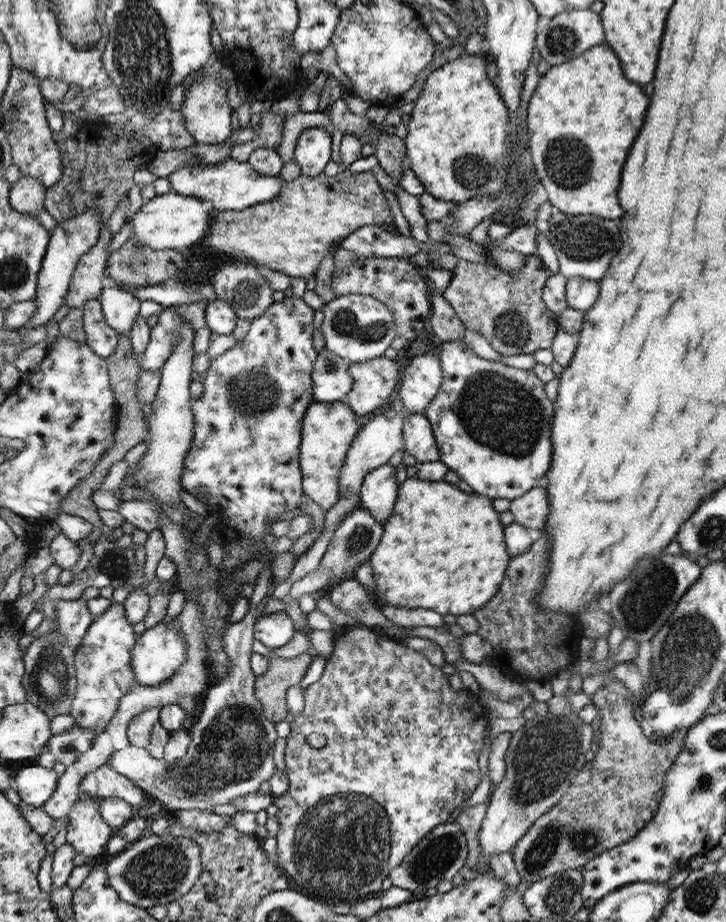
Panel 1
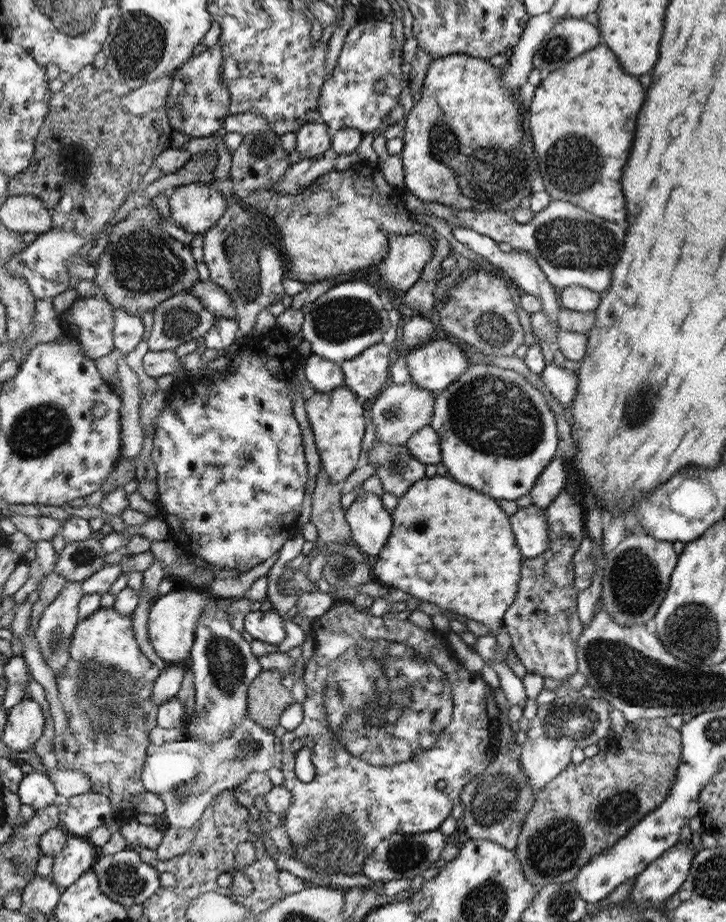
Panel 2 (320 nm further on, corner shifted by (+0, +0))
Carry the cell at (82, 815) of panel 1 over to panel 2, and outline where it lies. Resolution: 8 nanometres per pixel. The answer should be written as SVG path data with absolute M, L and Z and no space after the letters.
M70 836L64 848L54 857L52 880L58 888L66 890L96 862L98 848L87 838Z

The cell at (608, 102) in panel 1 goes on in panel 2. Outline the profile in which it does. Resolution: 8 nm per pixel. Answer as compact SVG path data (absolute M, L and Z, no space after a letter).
M606 46L594 48L594 52L586 52L586 56L578 56L578 60L570 60L566 68L554 70L540 82L534 98L530 100L527 112L530 114L528 126L534 136L534 148L538 148L538 168L544 180L546 192L552 200L566 200L585 209L598 218L622 222L626 220L624 194L620 186L622 170L632 150L636 118L644 104L644 88L636 76L628 76L614 52Z

